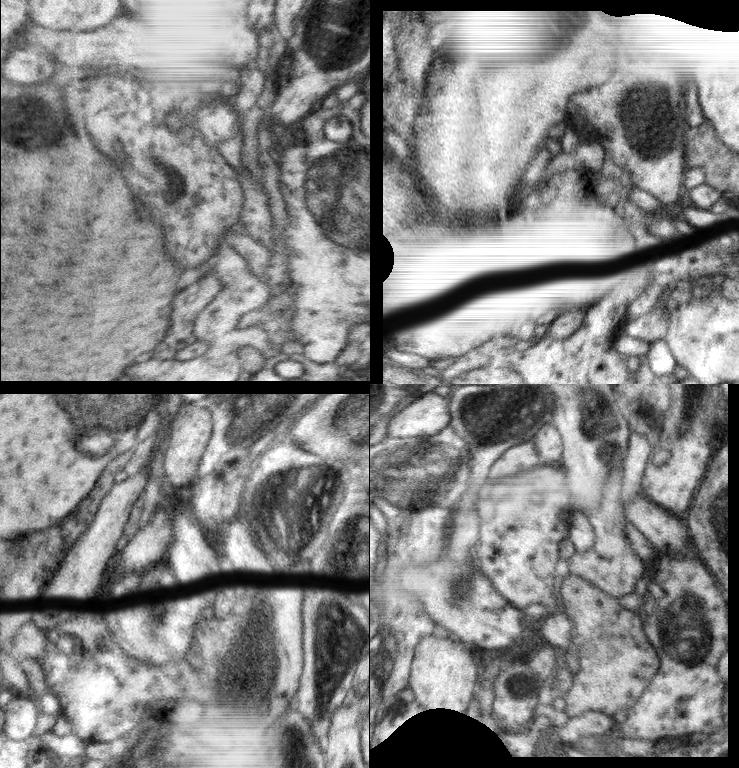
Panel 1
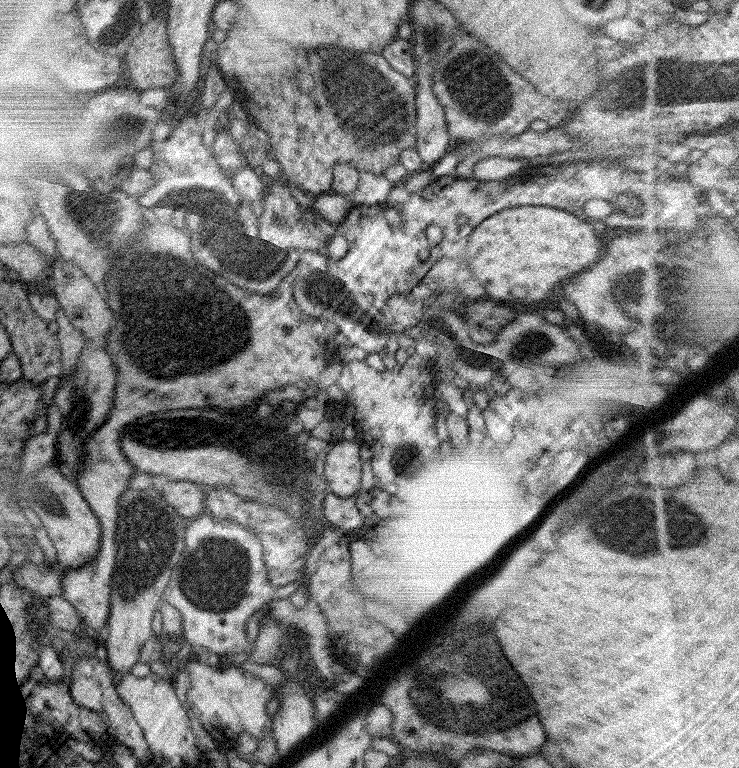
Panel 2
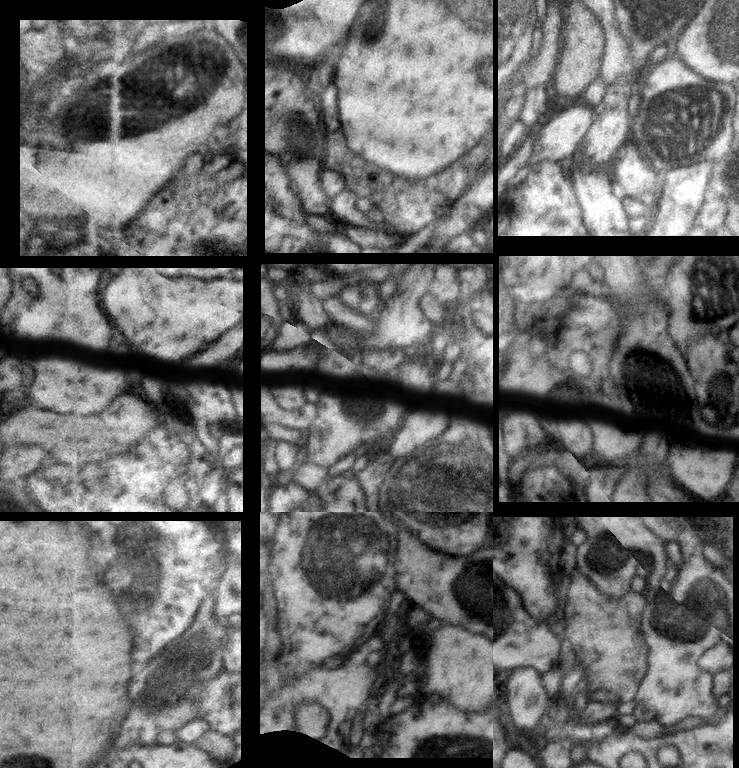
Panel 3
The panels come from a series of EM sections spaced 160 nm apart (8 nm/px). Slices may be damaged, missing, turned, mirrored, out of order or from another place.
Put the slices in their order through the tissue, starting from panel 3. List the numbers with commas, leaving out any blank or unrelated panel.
3, 1, 2

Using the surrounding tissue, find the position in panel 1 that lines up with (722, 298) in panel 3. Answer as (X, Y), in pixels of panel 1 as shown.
(341, 641)

